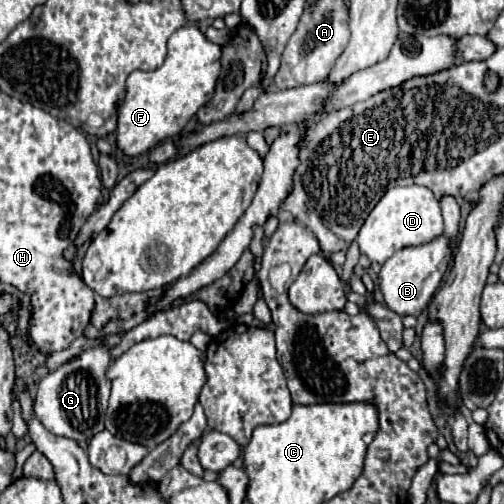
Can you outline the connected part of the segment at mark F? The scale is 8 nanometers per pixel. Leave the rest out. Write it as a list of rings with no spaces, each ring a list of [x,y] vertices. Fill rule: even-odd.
[[[183,26],[171,34],[167,58],[155,72],[135,70],[125,84],[125,98],[117,104],[115,144],[125,156],[139,156],[155,148],[161,140],[183,132],[195,112],[211,100],[219,76],[221,46],[209,42],[197,26]]]

